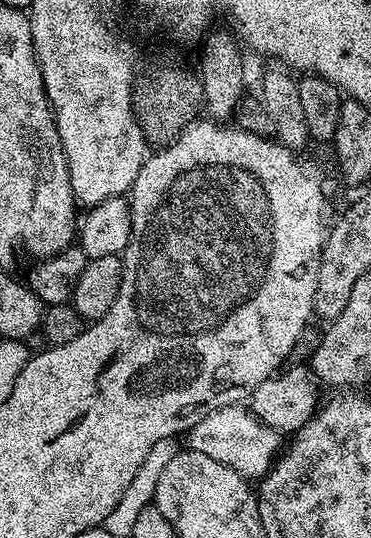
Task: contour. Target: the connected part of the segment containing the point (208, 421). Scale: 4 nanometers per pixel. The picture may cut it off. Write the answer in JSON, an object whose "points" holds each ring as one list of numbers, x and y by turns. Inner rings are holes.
{"points":[[244,405,224,406,199,420,187,432,188,449,203,452,203,456,211,456,211,460,219,460,219,464,227,464,227,468,235,468,244,478,260,480,273,467,278,454,283,450,283,438,276,430,263,424]]}

